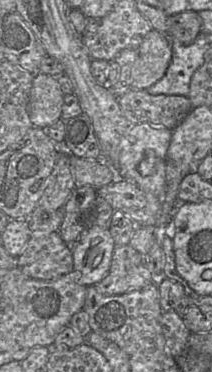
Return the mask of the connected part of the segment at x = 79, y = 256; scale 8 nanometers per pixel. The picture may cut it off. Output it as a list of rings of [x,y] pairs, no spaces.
[[[95,226],[82,232],[72,250],[73,272],[79,275],[82,284],[87,287],[97,285],[107,275],[115,247],[116,245],[109,229]]]

